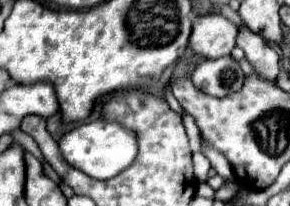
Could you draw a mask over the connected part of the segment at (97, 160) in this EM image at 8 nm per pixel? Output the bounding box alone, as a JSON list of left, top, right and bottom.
[58,120,138,180]

